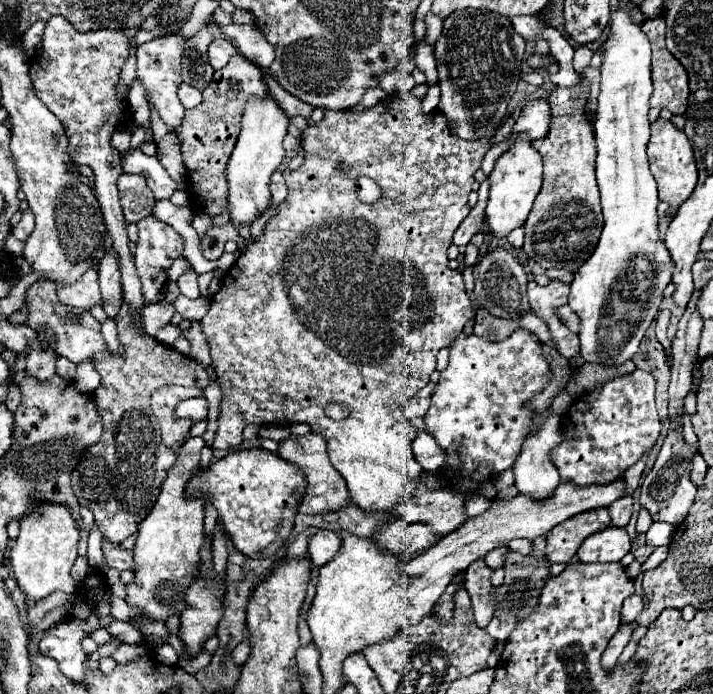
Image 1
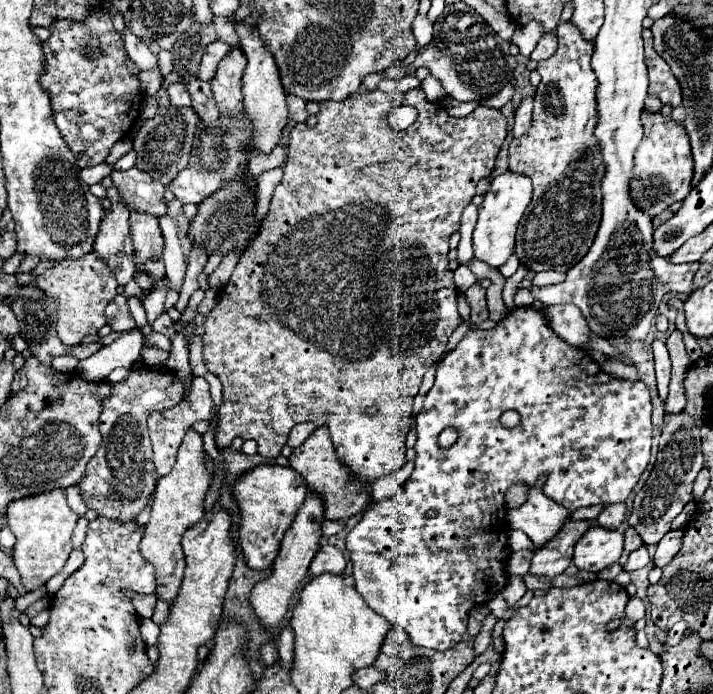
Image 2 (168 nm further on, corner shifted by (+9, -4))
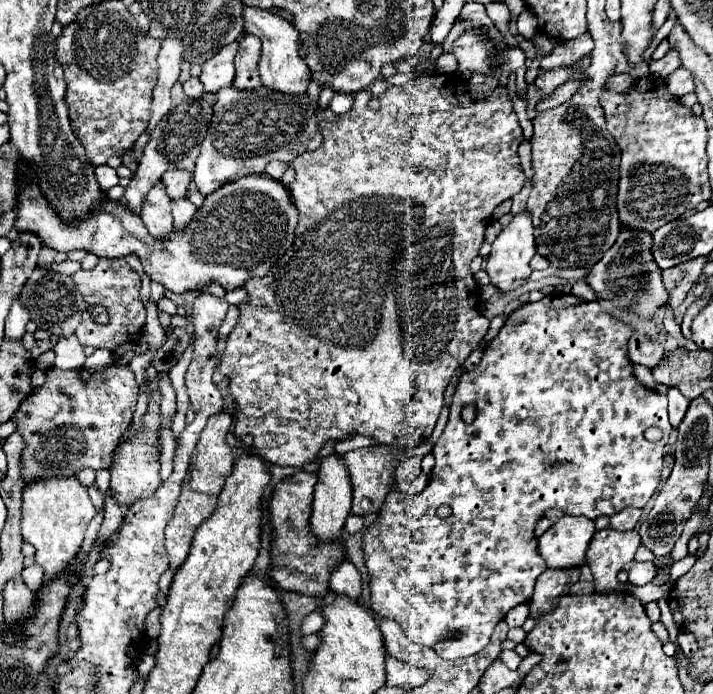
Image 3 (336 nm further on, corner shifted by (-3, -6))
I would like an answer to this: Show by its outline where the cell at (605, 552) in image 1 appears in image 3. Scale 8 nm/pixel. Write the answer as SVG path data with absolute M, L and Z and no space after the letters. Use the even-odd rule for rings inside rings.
M604 528L592 536L586 558L588 566L594 574L594 586L598 594L612 594L626 590L624 584L618 582L618 572L634 560L634 554L640 546L640 534L632 532L616 532L612 528Z

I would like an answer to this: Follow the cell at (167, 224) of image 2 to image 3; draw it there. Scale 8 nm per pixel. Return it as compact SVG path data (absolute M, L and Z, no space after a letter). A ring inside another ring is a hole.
M178 198L172 202L172 216L174 216L174 228L182 230L182 226L188 226L192 216L196 214L196 206L188 198Z

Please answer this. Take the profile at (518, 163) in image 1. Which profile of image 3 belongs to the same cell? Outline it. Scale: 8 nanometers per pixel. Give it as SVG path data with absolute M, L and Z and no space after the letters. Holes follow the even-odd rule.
M530 212L516 214L514 220L500 232L500 236L492 244L492 252L486 262L486 272L490 276L492 286L496 286L502 294L508 294L508 292L520 288L532 274L530 260L534 254L536 254L536 242L534 242L534 234L532 234Z

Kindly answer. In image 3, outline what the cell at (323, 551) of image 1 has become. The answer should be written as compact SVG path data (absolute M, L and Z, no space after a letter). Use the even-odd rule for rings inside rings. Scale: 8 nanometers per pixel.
M342 560L330 574L330 588L334 594L346 596L350 600L360 600L362 596L362 576L350 560Z

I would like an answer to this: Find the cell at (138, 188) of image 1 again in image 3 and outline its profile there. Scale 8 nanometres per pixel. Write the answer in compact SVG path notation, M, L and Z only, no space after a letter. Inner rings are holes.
M168 170L164 176L162 176L162 182L166 186L166 192L172 200L176 198L182 198L186 196L186 190L188 190L188 184L192 182L192 172L186 172L186 170Z

